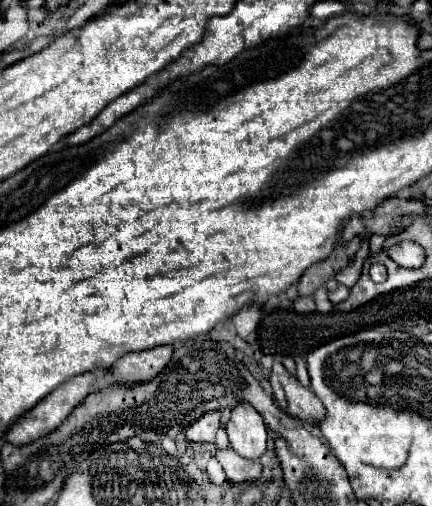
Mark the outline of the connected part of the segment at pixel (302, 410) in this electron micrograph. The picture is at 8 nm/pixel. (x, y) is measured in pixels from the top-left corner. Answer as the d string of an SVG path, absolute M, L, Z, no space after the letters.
M274 360L270 384L272 384L272 392L274 392L278 406L284 412L288 412L290 416L300 418L302 422L306 422L310 426L316 426L314 422L324 416L326 410L324 410L320 398L310 388L304 388L298 382L298 378L292 376L284 368L284 364L278 360Z

